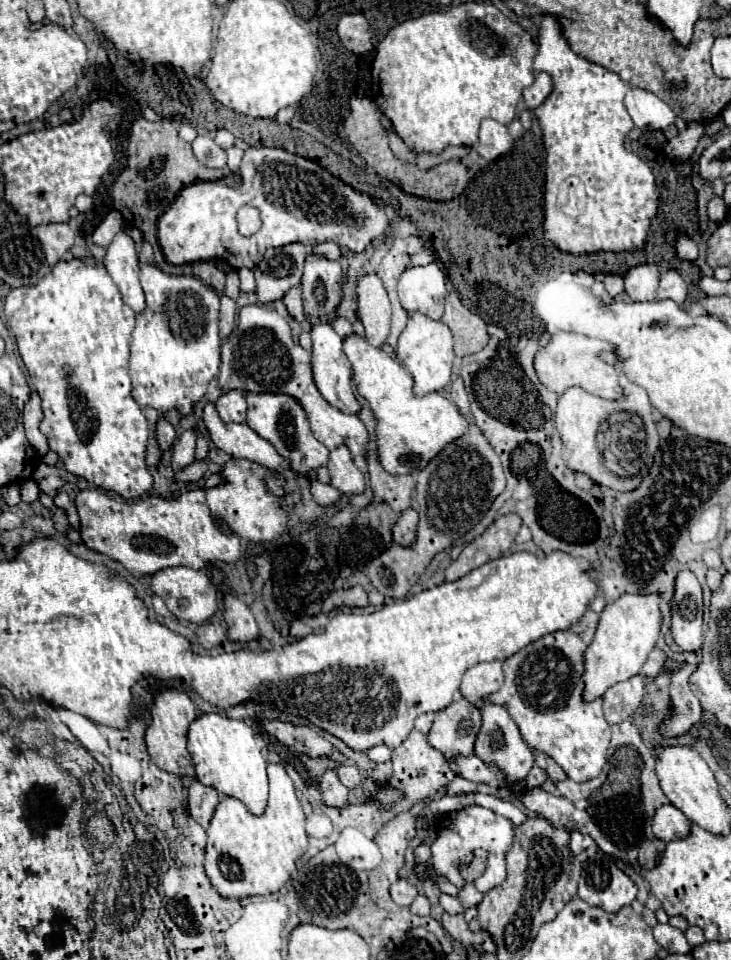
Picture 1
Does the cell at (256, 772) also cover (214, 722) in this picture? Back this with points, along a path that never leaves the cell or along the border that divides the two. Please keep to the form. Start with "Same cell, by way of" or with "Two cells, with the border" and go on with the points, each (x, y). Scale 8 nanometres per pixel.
Same cell, by way of (231, 744)

